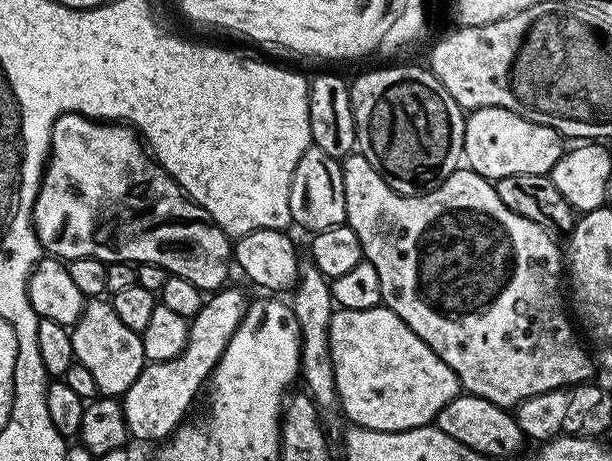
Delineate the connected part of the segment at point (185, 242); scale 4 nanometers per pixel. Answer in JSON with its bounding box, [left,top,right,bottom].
[34,115,232,293]

